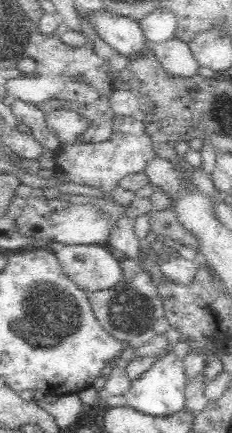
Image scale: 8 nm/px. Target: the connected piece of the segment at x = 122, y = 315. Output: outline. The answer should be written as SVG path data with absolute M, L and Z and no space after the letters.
M146 272L136 274L132 280L122 278L116 286L106 290L87 291L87 299L101 329L124 344L138 334L154 330L154 324L164 316L163 304L154 289L151 274Z

